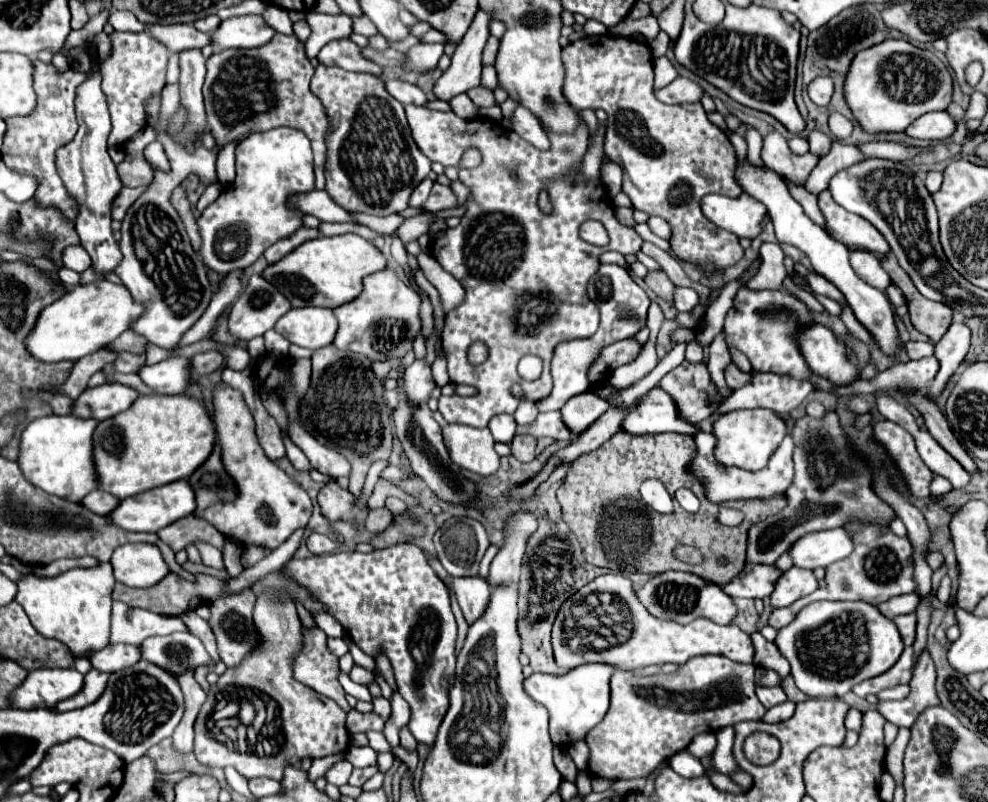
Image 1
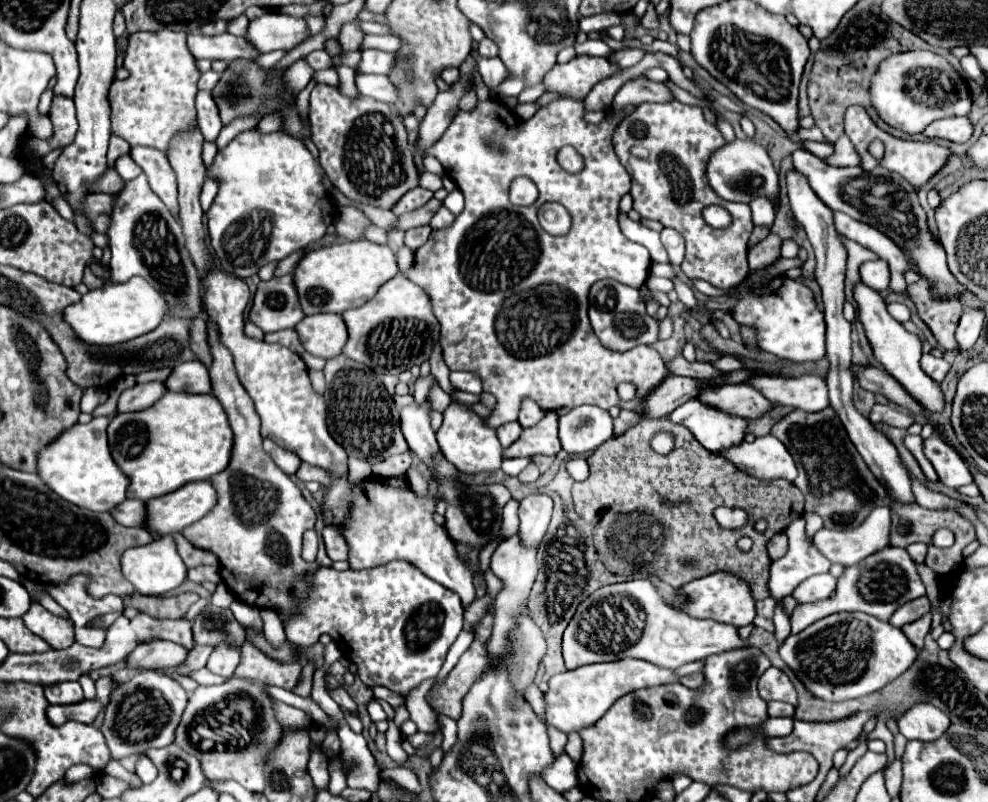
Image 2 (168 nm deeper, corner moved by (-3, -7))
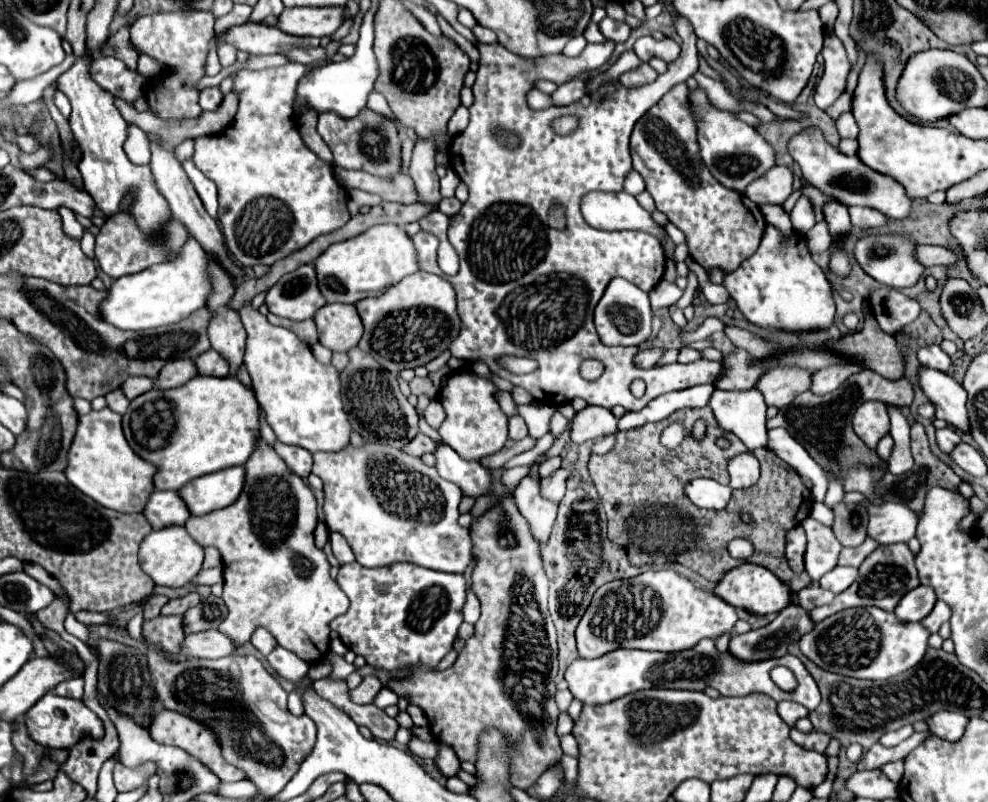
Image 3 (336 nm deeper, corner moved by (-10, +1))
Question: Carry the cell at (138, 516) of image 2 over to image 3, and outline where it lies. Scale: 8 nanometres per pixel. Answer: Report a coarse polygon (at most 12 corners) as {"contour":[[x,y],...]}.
{"contour":[[153,492],[143,514],[155,530],[191,518],[179,492]]}

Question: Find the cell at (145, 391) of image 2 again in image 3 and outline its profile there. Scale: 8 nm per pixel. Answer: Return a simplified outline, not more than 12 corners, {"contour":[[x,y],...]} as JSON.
{"contour":[[169,360],[157,388],[177,388],[197,376],[193,360]]}

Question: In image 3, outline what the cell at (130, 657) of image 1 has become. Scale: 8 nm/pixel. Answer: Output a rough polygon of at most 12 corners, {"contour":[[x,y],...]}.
{"contour":[[219,630],[185,636],[183,652],[223,658],[235,652]]}

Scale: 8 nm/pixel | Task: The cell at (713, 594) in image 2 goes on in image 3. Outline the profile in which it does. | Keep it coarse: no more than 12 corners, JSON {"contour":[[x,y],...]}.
{"contour":[[757,564],[723,576],[715,594],[753,614],[781,612],[791,588]]}

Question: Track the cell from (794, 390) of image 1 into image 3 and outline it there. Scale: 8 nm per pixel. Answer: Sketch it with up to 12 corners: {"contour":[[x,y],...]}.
{"contour":[[935,344],[919,348],[921,366],[947,372],[951,358]]}

